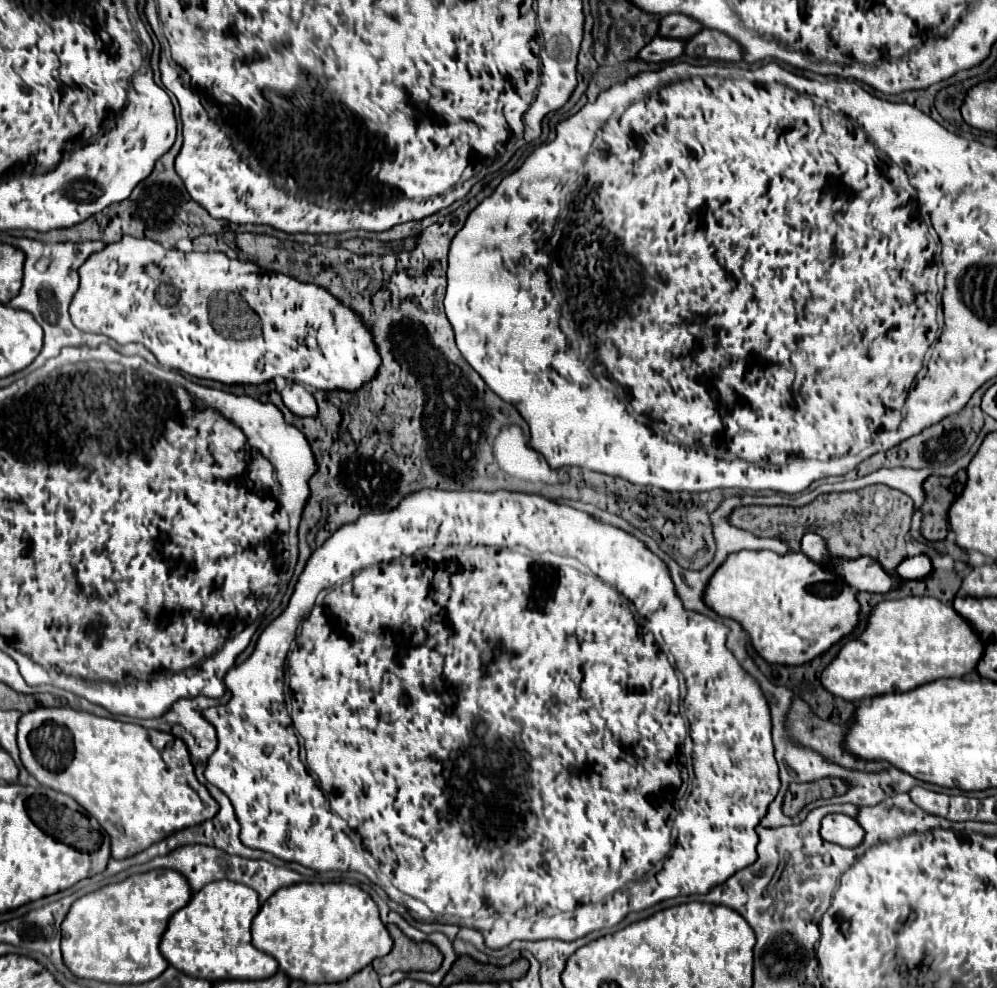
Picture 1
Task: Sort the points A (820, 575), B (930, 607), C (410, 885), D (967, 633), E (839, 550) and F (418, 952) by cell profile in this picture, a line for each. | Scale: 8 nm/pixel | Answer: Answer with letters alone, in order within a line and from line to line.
A
B D
C
E
F

